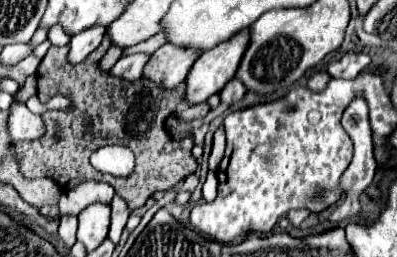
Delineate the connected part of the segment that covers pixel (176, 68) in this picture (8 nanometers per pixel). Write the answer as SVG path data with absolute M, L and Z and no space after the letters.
M164 44L150 56L142 76L156 84L162 84L162 88L166 90L172 90L174 86L186 80L188 70L192 68L196 58L198 56L192 50Z

